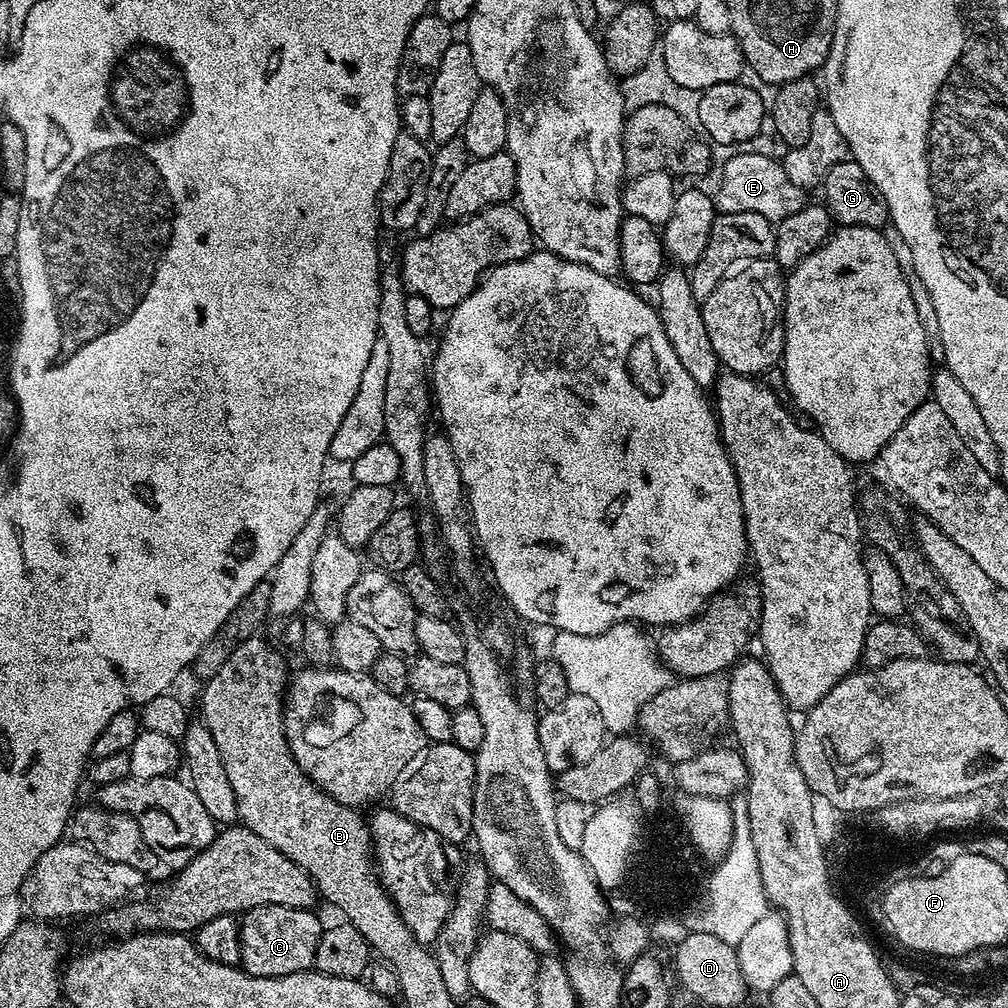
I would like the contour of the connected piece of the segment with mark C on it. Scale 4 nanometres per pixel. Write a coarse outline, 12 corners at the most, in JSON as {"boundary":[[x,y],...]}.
{"boundary":[[258,906],[239,917],[239,967],[258,978],[309,971],[315,911]]}

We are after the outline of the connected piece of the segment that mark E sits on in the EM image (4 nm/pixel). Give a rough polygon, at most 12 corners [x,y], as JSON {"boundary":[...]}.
{"boundary":[[737,151],[723,161],[717,213],[778,222],[798,214],[805,189],[776,156]]}

